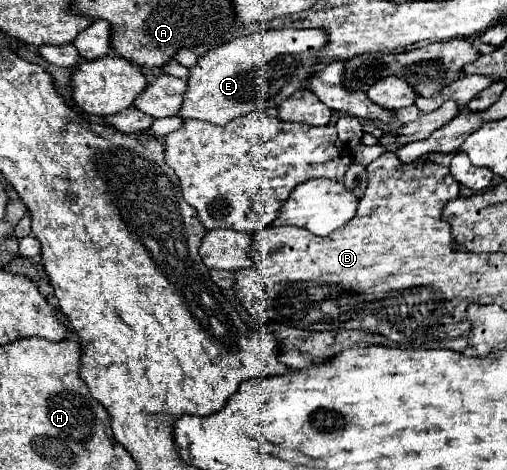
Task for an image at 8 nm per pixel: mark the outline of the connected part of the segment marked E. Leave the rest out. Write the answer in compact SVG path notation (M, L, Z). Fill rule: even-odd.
M323 29L257 31L219 45L189 69L179 117L183 121L199 119L213 125L227 125L231 119L249 111L279 107L293 91L305 87L309 75L325 67L317 61L321 47L325 47Z

